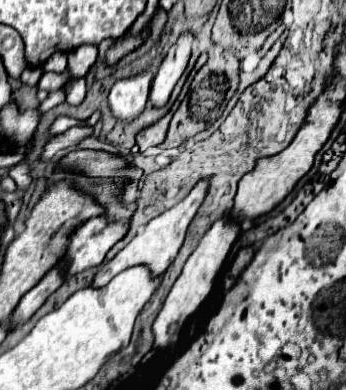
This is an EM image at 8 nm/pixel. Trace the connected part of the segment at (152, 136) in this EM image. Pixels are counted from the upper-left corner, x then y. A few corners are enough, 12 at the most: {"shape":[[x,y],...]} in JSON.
{"shape":[[163,117],[153,127],[137,133],[137,145],[147,147],[163,143],[171,117]]}

